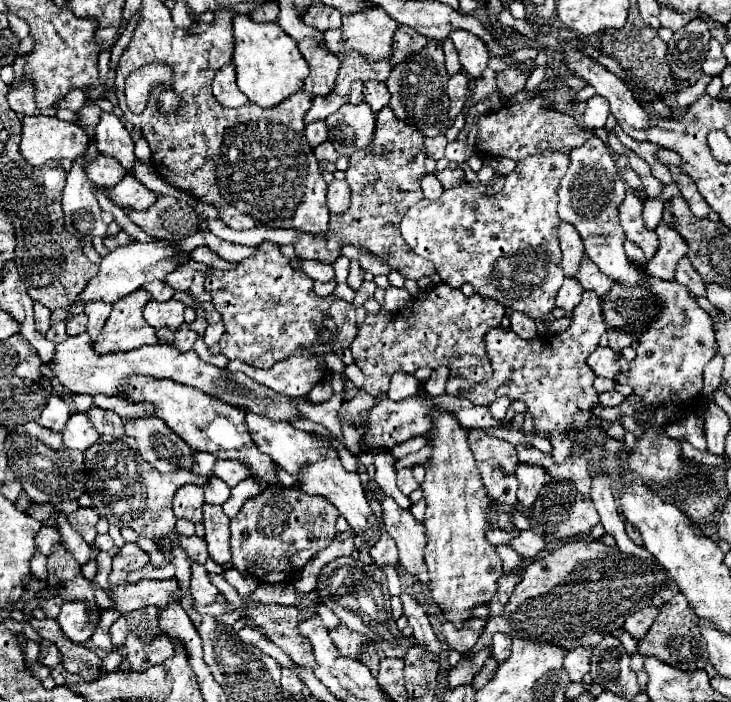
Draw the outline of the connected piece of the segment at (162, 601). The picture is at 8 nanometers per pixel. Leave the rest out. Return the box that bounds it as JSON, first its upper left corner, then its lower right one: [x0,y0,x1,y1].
[108,579,182,612]

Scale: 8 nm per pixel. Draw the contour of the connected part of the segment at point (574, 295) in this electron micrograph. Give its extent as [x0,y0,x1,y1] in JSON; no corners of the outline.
[556,278,584,312]

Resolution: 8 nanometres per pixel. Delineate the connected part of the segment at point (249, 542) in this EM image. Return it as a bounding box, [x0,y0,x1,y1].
[230,488,338,584]

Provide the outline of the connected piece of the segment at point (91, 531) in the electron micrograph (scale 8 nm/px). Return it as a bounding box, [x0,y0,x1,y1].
[68,508,98,544]

